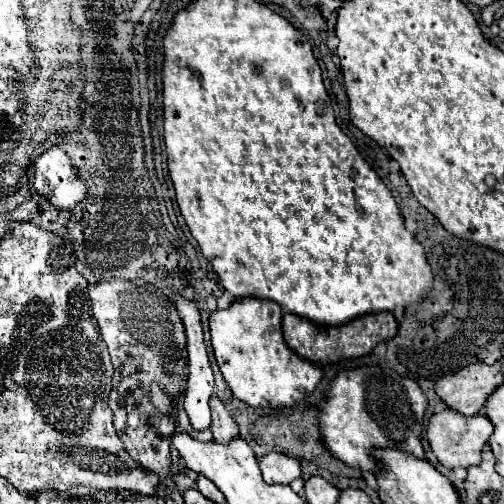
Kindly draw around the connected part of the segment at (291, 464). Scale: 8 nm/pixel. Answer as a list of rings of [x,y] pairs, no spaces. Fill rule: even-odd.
[[[268,452],[258,462],[266,484],[290,484],[300,476],[300,462],[286,454]]]

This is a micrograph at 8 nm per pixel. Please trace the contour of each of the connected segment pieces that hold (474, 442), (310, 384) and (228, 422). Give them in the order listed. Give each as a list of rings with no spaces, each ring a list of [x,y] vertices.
[[[442,410],[438,414],[434,414],[428,420],[428,428],[426,428],[426,438],[428,444],[432,448],[432,452],[436,454],[438,462],[450,470],[454,468],[470,468],[470,466],[478,466],[480,464],[480,454],[482,454],[482,446],[488,442],[490,434],[492,434],[494,426],[492,422],[482,416],[462,416],[454,410]]]
[[[236,298],[226,310],[210,314],[212,348],[234,396],[254,408],[284,408],[310,394],[322,378],[320,368],[298,356],[282,338],[282,308],[272,300]]]
[[[214,396],[210,400],[210,408],[212,408],[212,436],[214,436],[214,442],[230,442],[234,436],[238,436],[238,426],[236,422],[232,420],[232,416],[228,414],[228,410],[224,408],[224,404]]]

